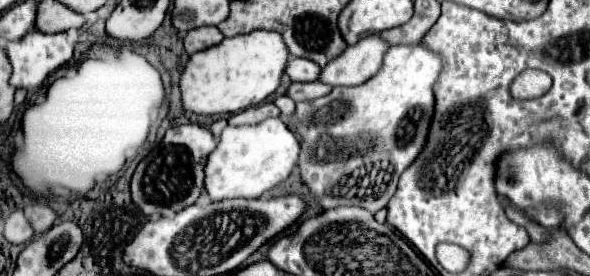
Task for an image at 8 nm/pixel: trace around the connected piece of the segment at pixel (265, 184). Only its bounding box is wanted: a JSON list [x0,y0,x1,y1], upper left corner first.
[205,118,299,202]

